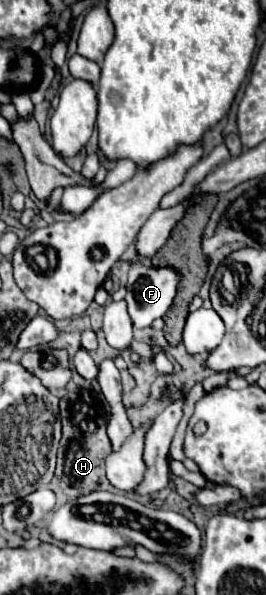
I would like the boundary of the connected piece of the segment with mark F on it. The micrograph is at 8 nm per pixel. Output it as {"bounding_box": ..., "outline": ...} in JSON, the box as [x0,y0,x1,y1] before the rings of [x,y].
{"bounding_box":[126,262,180,328],"outline":[[[138,262],[128,272],[126,306],[134,328],[148,328],[172,306],[180,276],[172,268],[152,268]]]}

